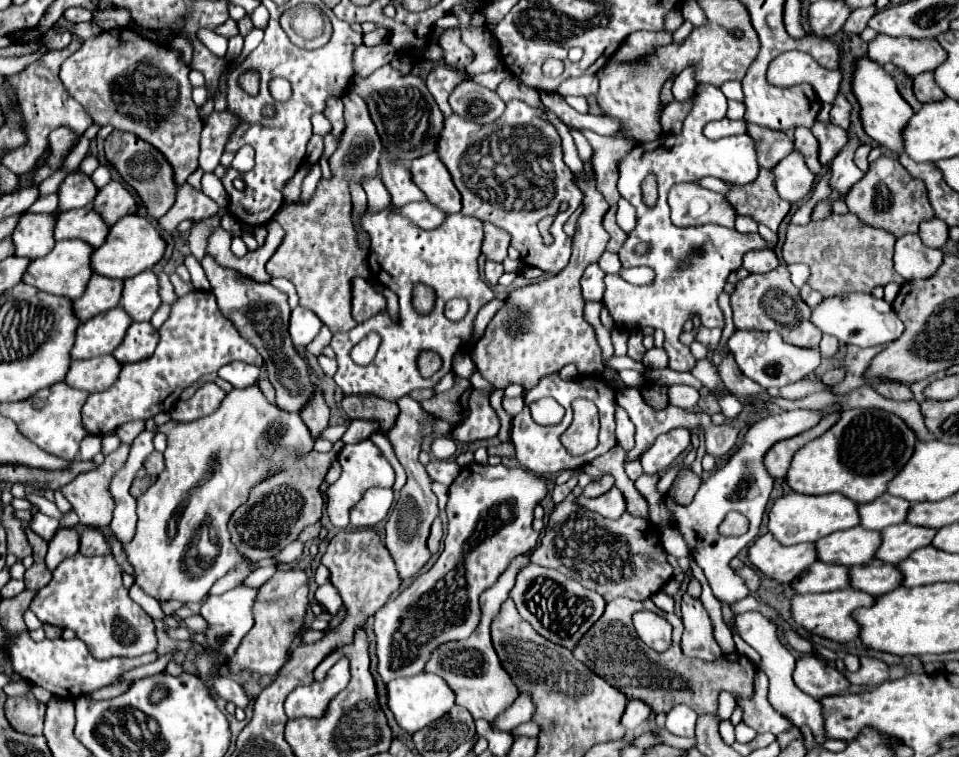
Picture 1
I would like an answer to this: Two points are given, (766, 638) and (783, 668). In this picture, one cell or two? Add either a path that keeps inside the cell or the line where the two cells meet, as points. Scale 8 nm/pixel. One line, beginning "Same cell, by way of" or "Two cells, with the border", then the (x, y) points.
Same cell, by way of (769, 653)

